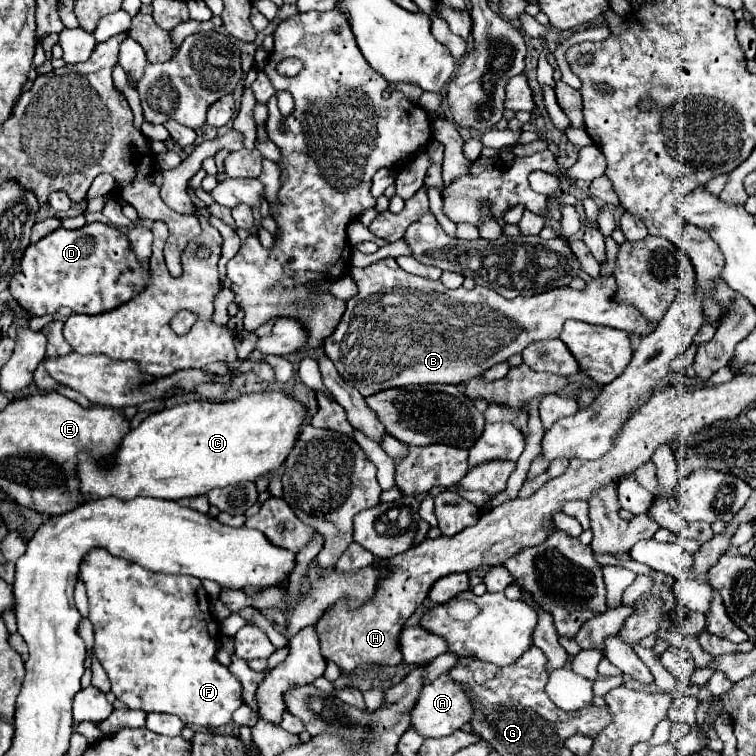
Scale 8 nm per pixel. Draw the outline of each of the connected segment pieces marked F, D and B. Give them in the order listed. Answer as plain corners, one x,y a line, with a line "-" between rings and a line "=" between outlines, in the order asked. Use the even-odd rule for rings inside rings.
91,549
85,557
83,563
79,567
79,579
85,583
87,587
87,597
89,597
89,621
93,625
95,631
95,655
99,659
99,663
103,665
103,669
109,675
111,681
111,691
115,693
115,697
125,703
129,709
141,709
145,713
149,711
159,711
159,713
171,713
177,715
179,719
183,719
185,725
197,725
197,727
221,727
225,723
231,721
231,715
237,707
241,707
243,701
243,687
241,681
225,667
217,661
215,653
217,653
217,641
219,641
219,623
215,621
215,617
211,615
211,603
209,603
209,595
203,589
199,579
193,579
189,575
163,575
163,573
153,573
143,569
137,563
125,561
121,557
113,557
107,549
=
89,223
75,231
59,227
37,243
31,243
9,281
9,291
33,317
55,313
59,307
95,315
133,299
147,287
149,277
149,269
139,265
121,231
105,223
=
381,259
365,269
355,267
351,271
351,277
357,283
359,293
349,301
349,313
343,313
339,327
325,341
323,349
325,355
333,361
339,375
365,397
403,385
465,383
471,377
483,375
489,367
507,361
511,355
521,353
527,345
535,341
559,337
563,323
567,319
623,329
629,335
637,335
637,337
645,337
651,331
655,331
655,325
643,319
639,309
631,307
629,303
615,303
617,285
613,275
599,275
589,283
585,283
585,289
581,291
557,287
547,293
539,293
535,297
517,297
517,299
503,299
499,297
499,293
479,285
471,291
463,287
451,291
443,287
441,281
431,281
403,271
395,263
395,259

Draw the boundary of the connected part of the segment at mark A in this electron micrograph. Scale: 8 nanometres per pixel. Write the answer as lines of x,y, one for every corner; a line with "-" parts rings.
443,673
437,681
423,687
423,691
411,711
411,725
409,727
425,739
427,737
443,737
443,735
451,735
453,731
457,731
465,723
469,723
471,715
473,715
473,705
469,701
469,693
459,683
449,679
447,673

